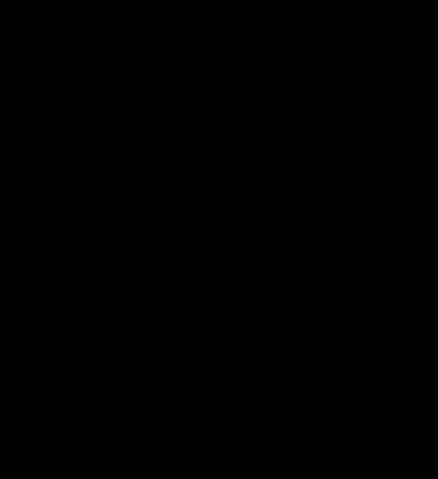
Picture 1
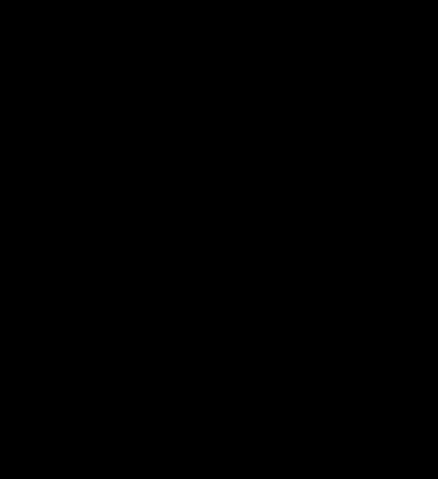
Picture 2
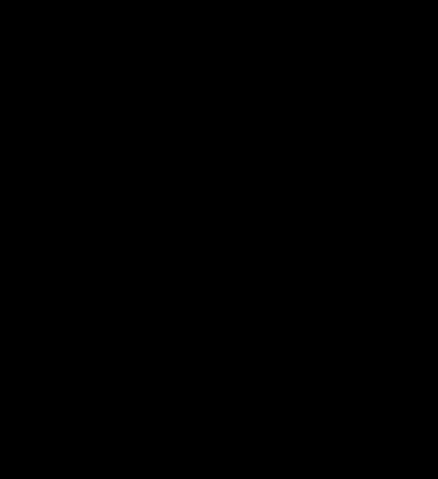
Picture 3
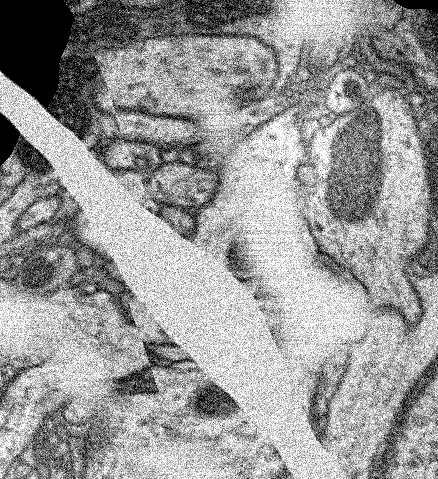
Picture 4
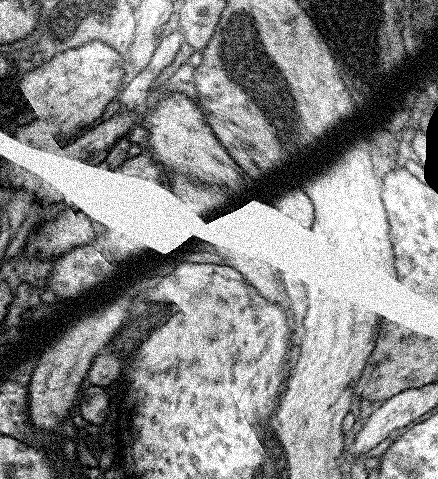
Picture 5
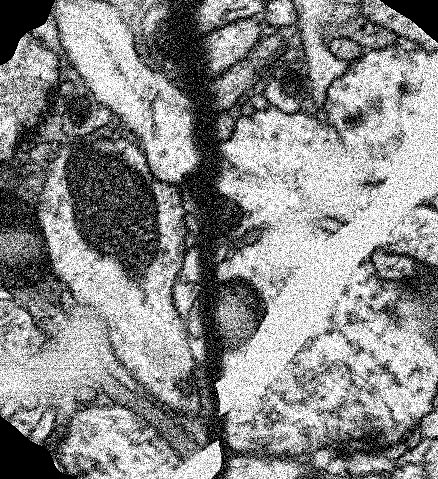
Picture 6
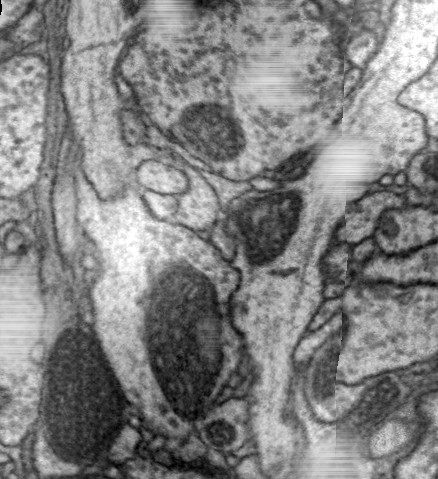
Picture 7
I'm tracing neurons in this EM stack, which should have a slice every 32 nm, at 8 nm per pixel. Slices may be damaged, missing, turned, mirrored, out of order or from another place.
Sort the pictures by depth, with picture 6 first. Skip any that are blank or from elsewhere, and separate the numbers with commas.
6, 7, 4, 5

